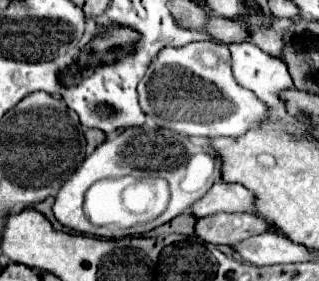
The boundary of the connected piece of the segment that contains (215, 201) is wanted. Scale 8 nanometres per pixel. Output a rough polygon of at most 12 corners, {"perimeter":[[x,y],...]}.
{"perimeter":[[215,182],[189,208],[195,218],[215,212],[251,212],[251,192]]}

